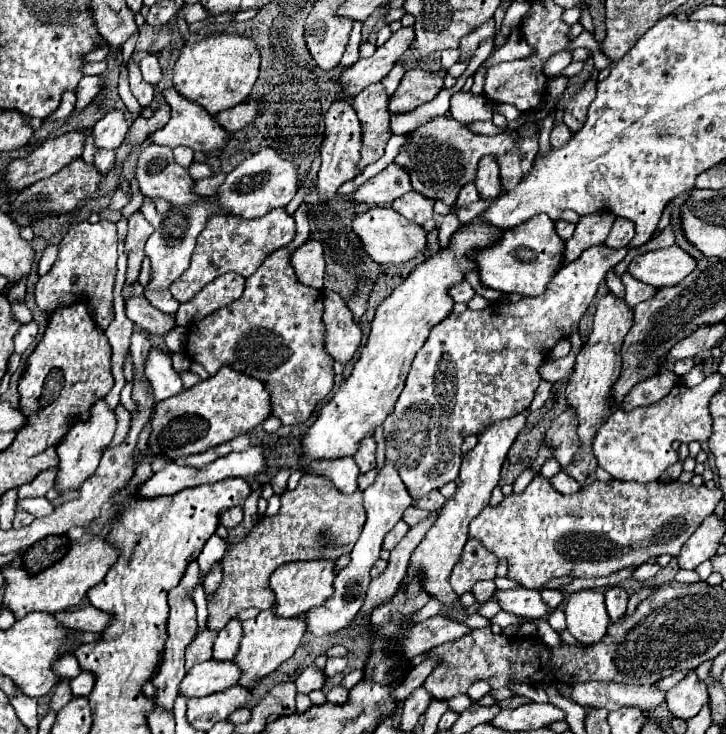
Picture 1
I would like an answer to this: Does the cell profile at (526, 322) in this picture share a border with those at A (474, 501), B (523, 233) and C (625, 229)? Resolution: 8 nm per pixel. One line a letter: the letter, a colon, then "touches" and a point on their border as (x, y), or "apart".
A: touches (500, 421)
B: touches (546, 286)
C: touches (614, 248)

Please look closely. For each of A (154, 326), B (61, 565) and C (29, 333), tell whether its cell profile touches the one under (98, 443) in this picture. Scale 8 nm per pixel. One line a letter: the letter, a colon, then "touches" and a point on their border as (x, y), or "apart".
A: apart
B: apart
C: apart

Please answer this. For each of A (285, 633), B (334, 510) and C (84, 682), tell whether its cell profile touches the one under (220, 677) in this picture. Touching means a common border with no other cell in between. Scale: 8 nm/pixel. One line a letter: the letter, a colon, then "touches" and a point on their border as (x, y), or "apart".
A: touches (240, 670)
B: touches (222, 659)
C: apart

